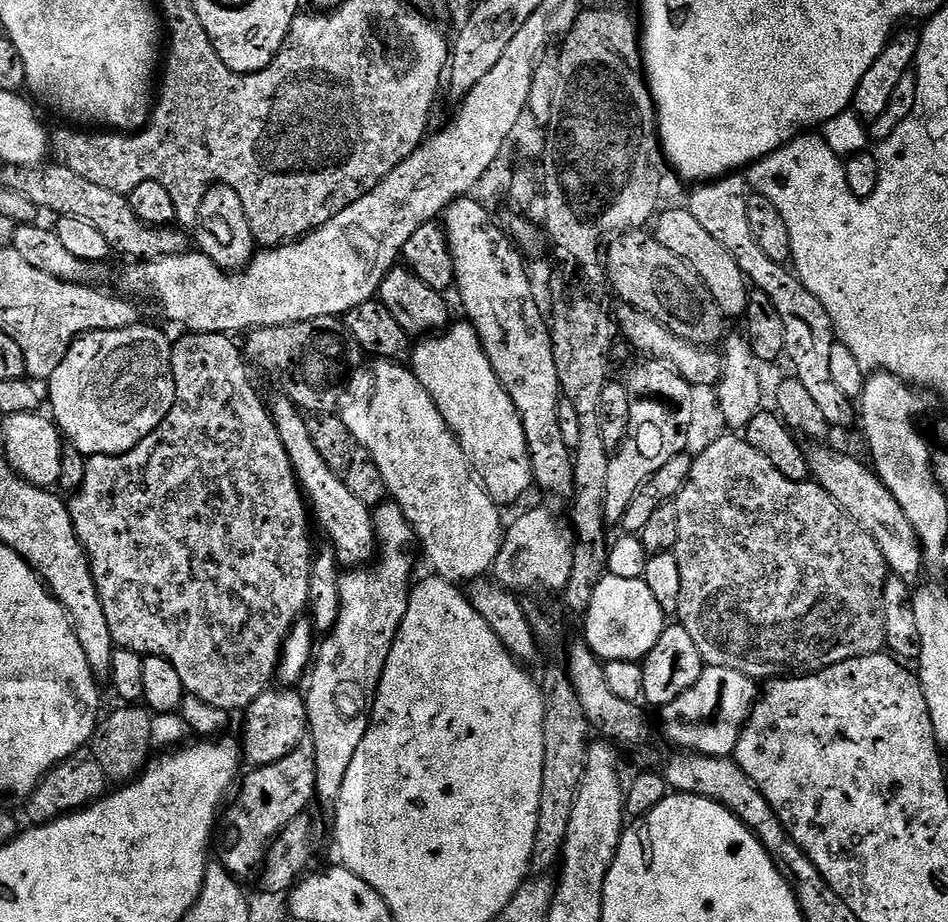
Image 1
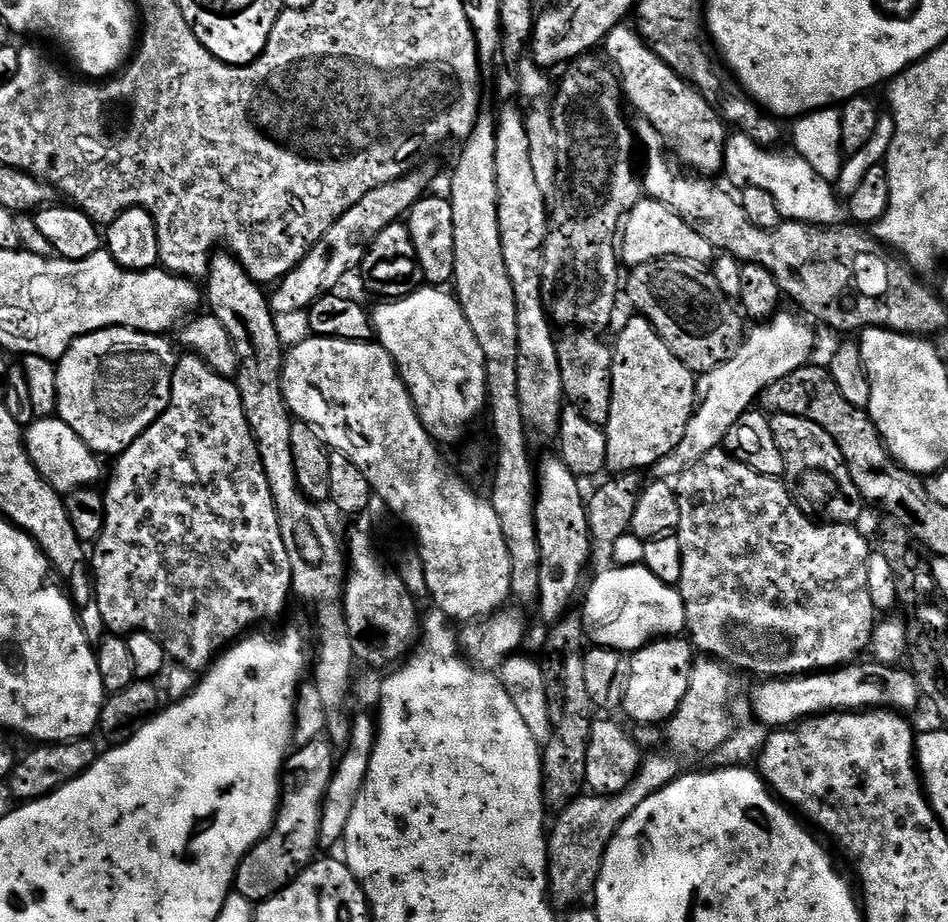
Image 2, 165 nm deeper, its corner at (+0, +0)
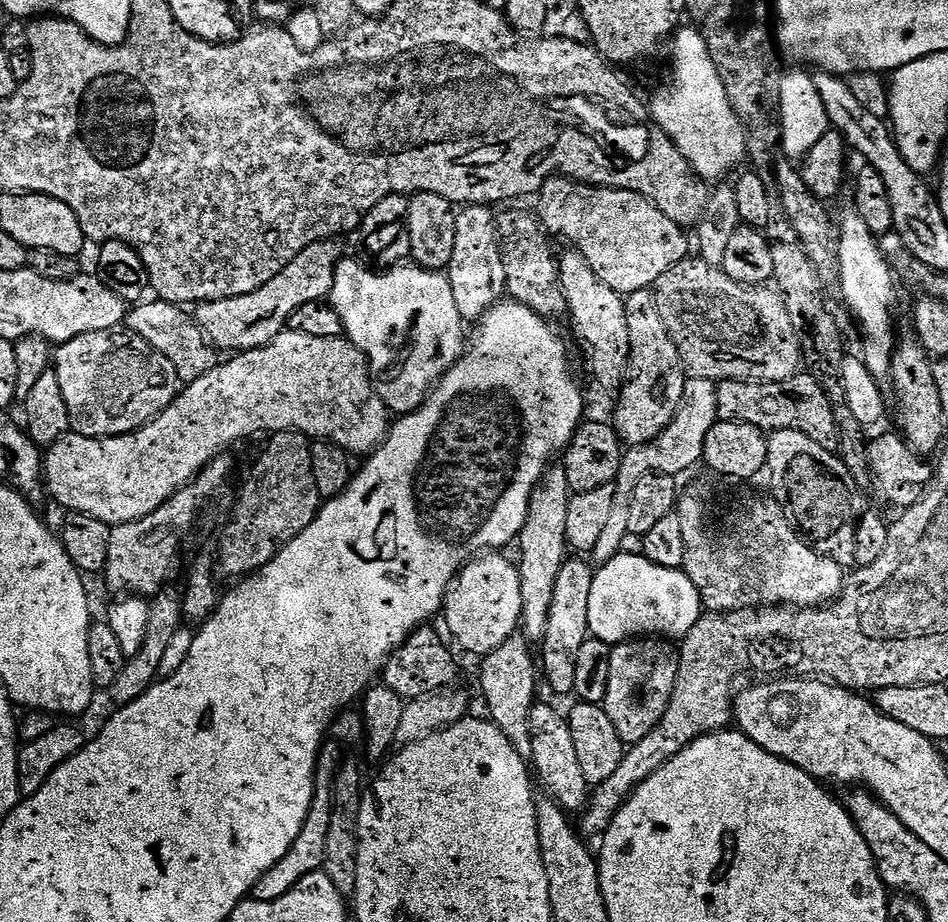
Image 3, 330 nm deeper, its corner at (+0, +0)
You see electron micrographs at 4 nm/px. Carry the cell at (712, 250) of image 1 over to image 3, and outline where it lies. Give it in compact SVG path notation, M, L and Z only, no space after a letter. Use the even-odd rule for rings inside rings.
M552 176L538 193L540 212L538 219L545 232L553 237L561 236L569 240L571 247L590 262L590 270L610 286L610 290L627 297L643 288L651 289L666 270L670 270L678 262L689 259L688 236L681 225L676 224L658 206L654 206L637 192L618 190L617 188L598 188L590 184L577 184L562 177Z

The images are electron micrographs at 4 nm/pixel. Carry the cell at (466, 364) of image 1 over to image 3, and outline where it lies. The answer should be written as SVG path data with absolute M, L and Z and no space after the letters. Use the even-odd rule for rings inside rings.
M341 259L336 266L330 303L338 318L342 318L344 336L368 358L368 366L376 393L382 398L389 413L397 417L417 412L424 405L424 398L436 387L439 377L451 370L464 354L466 347L466 321L460 316L454 302L454 290L447 275L430 272L426 268L393 266L387 270L371 272L356 260Z

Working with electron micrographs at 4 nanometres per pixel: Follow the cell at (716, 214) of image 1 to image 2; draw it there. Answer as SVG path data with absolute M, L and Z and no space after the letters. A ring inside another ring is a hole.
M627 23L619 24L604 41L602 48L603 51L608 51L607 59L611 61L618 73L627 103L629 100L648 119L649 126L668 143L667 151L685 169L705 178L715 177L717 175L715 172L719 173L724 167L724 148L728 144L730 128L724 119L716 113L714 106L710 106L710 102L706 102L706 98L702 98L700 91L681 78L670 65L662 62L662 58L658 58L658 54L654 54L654 50L648 45L647 40L640 37L635 27L629 26Z

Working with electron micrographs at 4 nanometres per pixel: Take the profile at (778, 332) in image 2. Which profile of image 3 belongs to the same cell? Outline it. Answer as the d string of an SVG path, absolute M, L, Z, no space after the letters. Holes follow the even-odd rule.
M689 379L684 385L684 403L677 410L675 418L670 422L662 435L648 444L632 446L623 453L620 461L620 469L616 475L616 497L614 507L607 525L594 550L590 553L591 559L597 565L605 564L607 560L613 560L621 555L620 547L622 538L626 537L628 527L628 511L630 510L630 498L634 494L634 486L638 478L642 478L651 472L661 472L667 476L679 477L680 472L698 465L704 459L704 447L706 446L706 434L718 423L718 398L716 397L717 385L711 380Z

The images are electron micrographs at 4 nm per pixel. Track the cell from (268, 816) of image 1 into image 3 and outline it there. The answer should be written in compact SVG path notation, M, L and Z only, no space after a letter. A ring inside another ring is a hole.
M325 739L324 743L320 745L320 753L316 759L314 794L310 802L310 810L306 814L306 822L302 826L302 830L298 830L298 838L294 838L290 850L286 850L283 858L270 870L266 870L266 874L262 874L260 881L253 886L250 893L251 899L274 902L278 898L282 898L282 894L294 890L294 886L298 886L298 882L302 882L302 878L306 878L306 874L314 874L323 869L326 858L326 833L330 831L332 787L340 769L341 759L341 745L335 739Z

